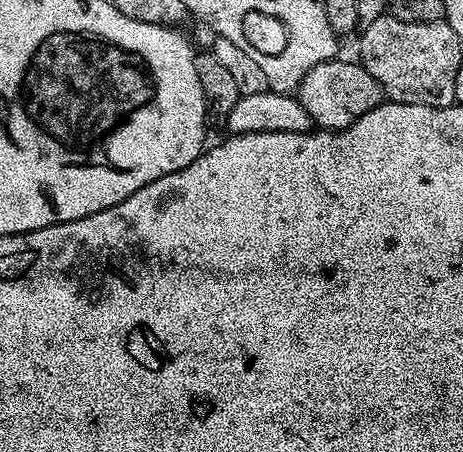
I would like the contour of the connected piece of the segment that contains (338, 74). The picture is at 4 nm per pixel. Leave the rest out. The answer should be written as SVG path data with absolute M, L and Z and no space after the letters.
M355 59L317 63L317 67L310 69L305 79L301 79L297 90L297 99L301 107L309 111L312 122L323 131L342 131L357 119L361 119L365 111L380 105L384 97L385 94L377 79L373 79L373 75L369 75L363 64Z

